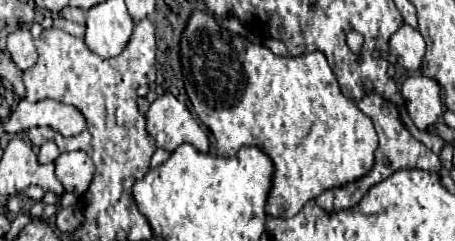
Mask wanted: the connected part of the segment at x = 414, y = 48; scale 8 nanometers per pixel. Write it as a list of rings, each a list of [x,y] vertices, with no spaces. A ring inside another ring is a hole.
[[[401,25],[389,39],[389,49],[397,53],[403,67],[409,71],[417,71],[421,67],[421,59],[425,55],[425,41],[419,29],[411,25]]]

